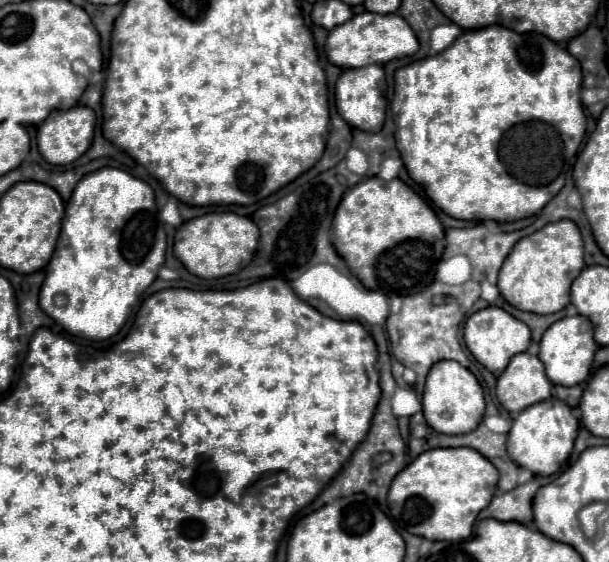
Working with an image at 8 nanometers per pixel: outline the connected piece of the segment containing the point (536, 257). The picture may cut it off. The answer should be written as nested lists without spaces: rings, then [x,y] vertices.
[[[561,219],[555,223],[547,223],[543,229],[515,243],[513,251],[509,253],[499,271],[497,287],[509,305],[521,311],[549,315],[569,305],[571,283],[583,267],[583,241],[579,229],[573,221]]]

